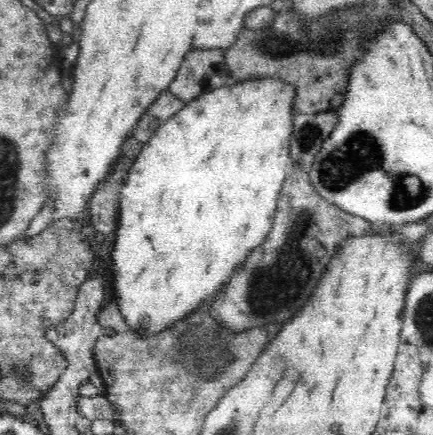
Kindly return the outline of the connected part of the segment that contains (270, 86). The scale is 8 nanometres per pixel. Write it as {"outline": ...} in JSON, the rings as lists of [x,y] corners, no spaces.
{"outline":[[[253,76],[250,78],[245,78],[244,80],[235,81],[234,84],[225,84],[222,86],[217,86],[215,89],[209,90],[207,93],[200,93],[196,98],[193,98],[191,101],[185,103],[185,105],[174,113],[170,118],[167,118],[167,121],[164,121],[160,124],[160,126],[155,130],[155,133],[147,140],[147,143],[143,145],[143,149],[141,149],[140,154],[135,159],[134,164],[131,166],[129,171],[129,175],[125,180],[125,185],[123,185],[123,189],[121,191],[121,197],[119,201],[119,225],[117,227],[117,231],[115,233],[115,243],[112,251],[111,259],[113,261],[113,272],[114,272],[114,288],[116,297],[118,297],[118,303],[120,303],[121,312],[123,312],[123,316],[125,316],[125,320],[127,320],[127,324],[131,326],[132,329],[136,329],[136,331],[143,331],[145,333],[150,333],[150,335],[157,335],[157,333],[161,333],[161,331],[165,331],[165,329],[169,329],[168,327],[177,320],[184,318],[187,314],[190,314],[192,311],[195,311],[209,295],[217,295],[219,293],[219,289],[231,279],[231,275],[239,269],[238,265],[243,261],[244,257],[248,254],[248,251],[256,246],[259,242],[264,240],[268,229],[272,224],[272,215],[274,214],[276,208],[276,201],[278,200],[278,195],[281,193],[284,181],[286,179],[287,167],[289,166],[290,159],[290,141],[291,135],[293,135],[293,117],[295,115],[294,107],[295,107],[295,99],[297,99],[297,88],[295,88],[295,84],[293,82],[289,82],[289,80],[283,80],[283,78],[279,78],[279,76]]]}

